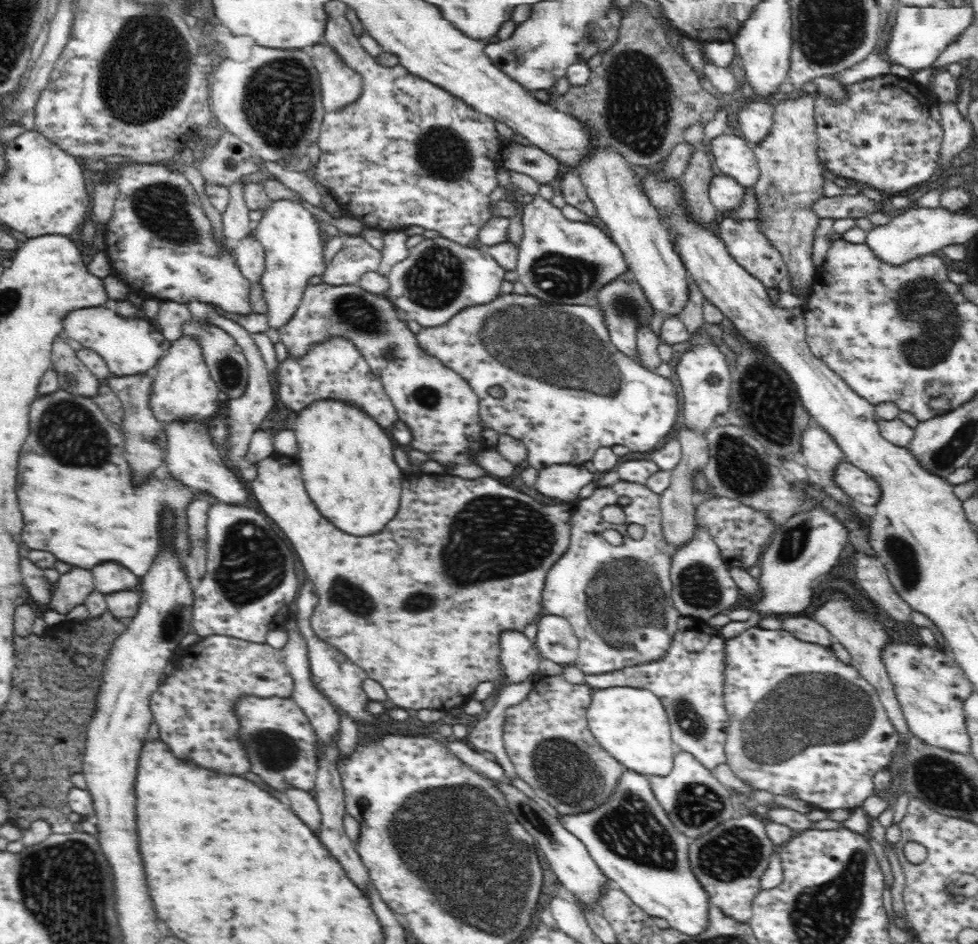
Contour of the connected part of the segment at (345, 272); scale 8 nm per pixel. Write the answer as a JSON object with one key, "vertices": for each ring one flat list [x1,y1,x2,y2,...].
{"vertices":[[362,237,343,239,343,246,332,262,326,265,323,281,326,285,357,285,363,274,378,272,382,253]]}

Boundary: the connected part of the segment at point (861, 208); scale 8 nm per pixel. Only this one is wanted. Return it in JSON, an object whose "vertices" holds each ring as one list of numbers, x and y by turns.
{"vertices":[[844,194,834,198,822,197,814,202,812,209,816,211,817,216,830,218,830,220,838,220,840,218,862,218,870,217,879,202,871,200,862,194,852,197]]}

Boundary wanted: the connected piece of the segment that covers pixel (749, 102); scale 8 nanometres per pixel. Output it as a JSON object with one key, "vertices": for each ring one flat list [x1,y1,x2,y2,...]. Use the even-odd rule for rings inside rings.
{"vertices":[[746,97,746,103,737,113,741,137,751,145,760,142,771,129,773,110,774,105,764,99]]}

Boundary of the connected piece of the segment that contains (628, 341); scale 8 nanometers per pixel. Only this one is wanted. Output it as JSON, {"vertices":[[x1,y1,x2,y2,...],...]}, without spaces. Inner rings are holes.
{"vertices":[[617,278,606,284,604,288,597,293,594,303,601,306,602,314,605,314,605,325,612,345,623,354,635,358,638,354,638,328,646,328,652,326,652,320,657,315,665,317,664,313,654,311,652,305,648,303,647,296,643,293,643,288,640,287,636,280,626,280,627,278]]}

